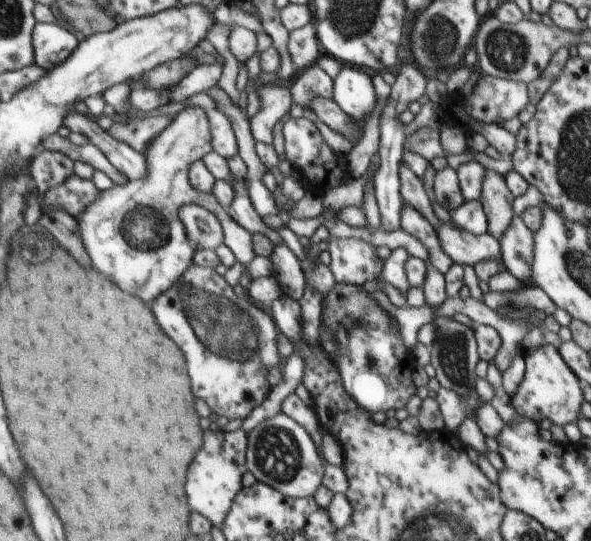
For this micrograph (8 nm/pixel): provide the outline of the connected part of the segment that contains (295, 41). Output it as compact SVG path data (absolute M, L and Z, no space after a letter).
M311 22L304 27L290 31L288 53L297 68L309 68L319 59L319 39L316 24Z

